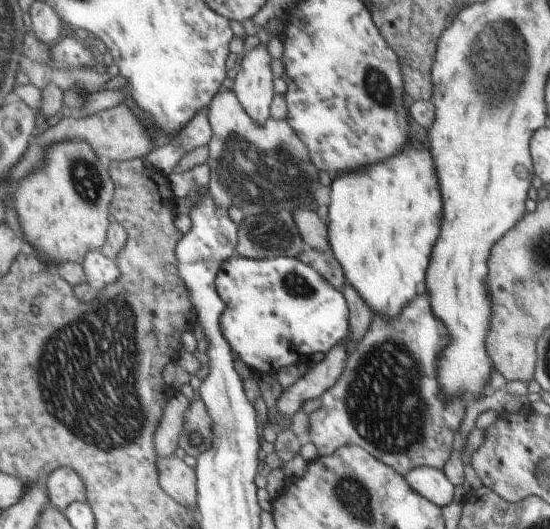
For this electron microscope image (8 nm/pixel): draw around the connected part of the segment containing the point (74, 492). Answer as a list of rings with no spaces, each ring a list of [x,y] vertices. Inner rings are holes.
[[[59,468],[45,482],[50,505],[66,512],[73,503],[86,503],[86,488],[82,478],[71,468]]]

